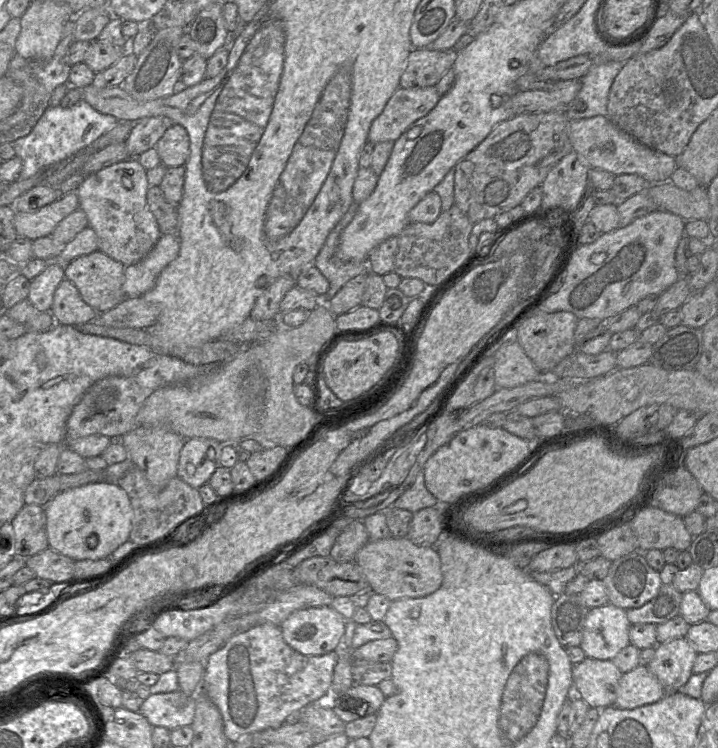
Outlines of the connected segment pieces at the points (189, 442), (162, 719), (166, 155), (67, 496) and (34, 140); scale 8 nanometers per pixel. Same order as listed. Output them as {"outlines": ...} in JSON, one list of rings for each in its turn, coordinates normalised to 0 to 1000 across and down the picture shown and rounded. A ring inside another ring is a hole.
{"outlines":[[[[290,586],[258,587],[249,610],[245,638],[273,654],[288,647],[301,626],[306,623],[312,594],[315,592]],[[292,600],[297,614],[290,612]]],[[[251,922],[210,928],[194,951],[212,972],[228,972],[240,977],[248,972],[266,971],[272,955],[272,929]]],[[[251,166],[240,167],[220,187],[217,199],[228,222],[258,222],[265,206],[260,174]]],[[[127,646],[85,656],[60,676],[60,682],[67,733],[103,750],[153,746],[167,729],[180,722],[185,680],[177,659],[163,647]]],[[[116,131],[97,143],[68,142],[40,179],[15,190],[32,222],[25,239],[40,239],[64,225],[97,211],[159,171],[166,160],[131,146]]]]}

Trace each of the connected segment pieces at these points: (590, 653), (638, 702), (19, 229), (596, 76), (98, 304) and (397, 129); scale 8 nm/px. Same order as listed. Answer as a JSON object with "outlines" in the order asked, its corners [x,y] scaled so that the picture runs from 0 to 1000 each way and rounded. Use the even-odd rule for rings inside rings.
{"outlines":[[[[845,807],[825,813],[815,828],[808,866],[816,878],[852,882],[877,861],[872,816]]],[[[900,890],[868,900],[854,941],[862,948],[883,948],[921,936],[929,928],[925,917]]],[[[100,255],[50,283],[22,283],[19,305],[25,317],[45,322],[70,316],[81,298],[107,279],[111,279],[109,261]]],[[[845,83],[825,90],[809,106],[809,119],[802,132],[816,140],[812,150],[804,150],[790,143],[790,155],[794,160],[806,160],[829,155],[847,155],[845,139],[850,118],[868,84]]],[[[135,334],[91,352],[89,370],[107,385],[121,408],[128,410],[136,420],[142,420],[157,413],[175,400],[171,390],[173,360],[174,356],[167,350]]],[[[606,115],[554,118],[531,152],[518,163],[513,189],[518,193],[552,189],[577,163],[593,155],[613,131]]]]}

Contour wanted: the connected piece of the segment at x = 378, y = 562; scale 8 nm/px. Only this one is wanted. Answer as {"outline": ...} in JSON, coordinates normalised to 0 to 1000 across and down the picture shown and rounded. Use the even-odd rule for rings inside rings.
{"outline":[[[567,718],[515,722],[494,742],[492,751],[514,779],[514,787],[543,803],[557,799],[586,799],[606,791],[616,779],[613,745],[602,730],[585,730]]]}

